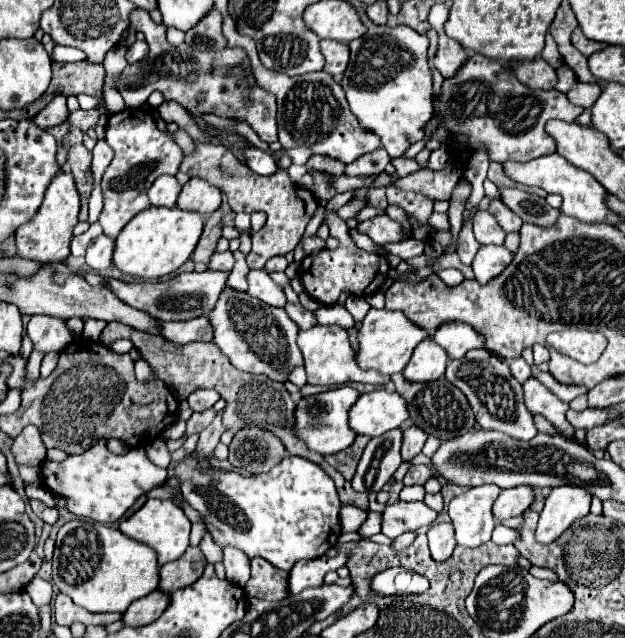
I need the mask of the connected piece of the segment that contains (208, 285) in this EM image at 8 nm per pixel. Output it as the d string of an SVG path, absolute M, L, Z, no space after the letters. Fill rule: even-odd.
M203 270L203 272L187 272L179 274L167 282L143 282L143 284L125 284L119 280L109 280L109 286L117 298L121 298L125 304L147 312L149 316L157 320L191 320L197 316L205 316L217 302L219 292L227 284L229 272L215 272L215 270Z

